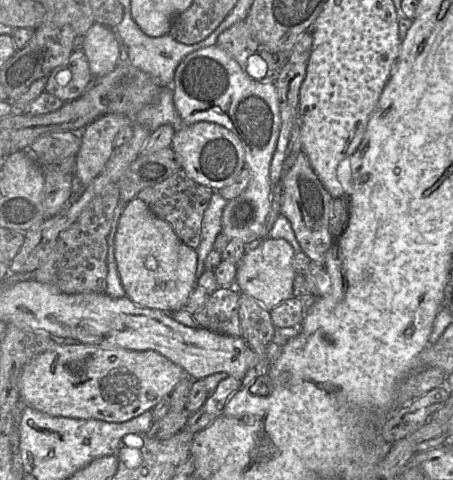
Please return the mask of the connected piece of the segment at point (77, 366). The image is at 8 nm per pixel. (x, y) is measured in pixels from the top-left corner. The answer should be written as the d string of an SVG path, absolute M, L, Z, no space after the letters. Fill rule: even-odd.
M55 341L51 348L24 366L19 380L19 394L28 407L50 416L123 423L152 410L165 396L171 395L186 376L180 366L156 351L131 351L118 347L105 349L89 344L65 345Z

